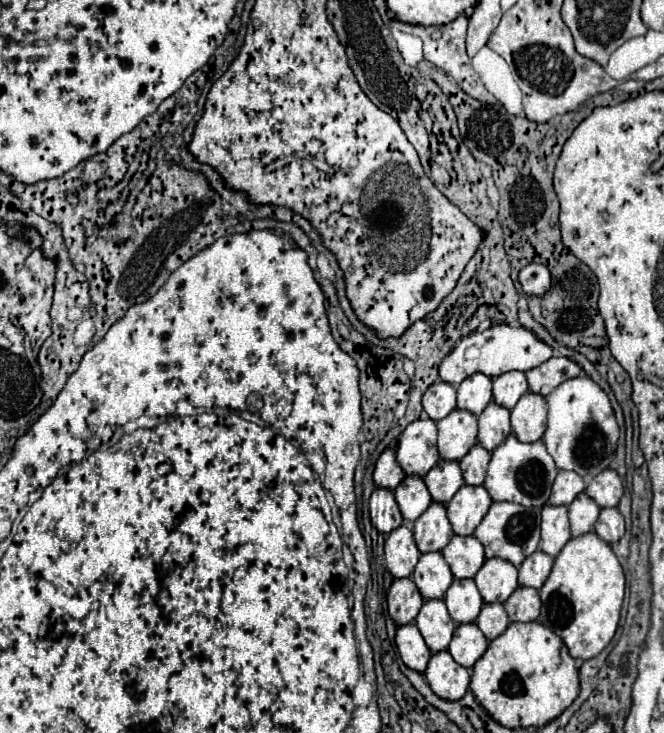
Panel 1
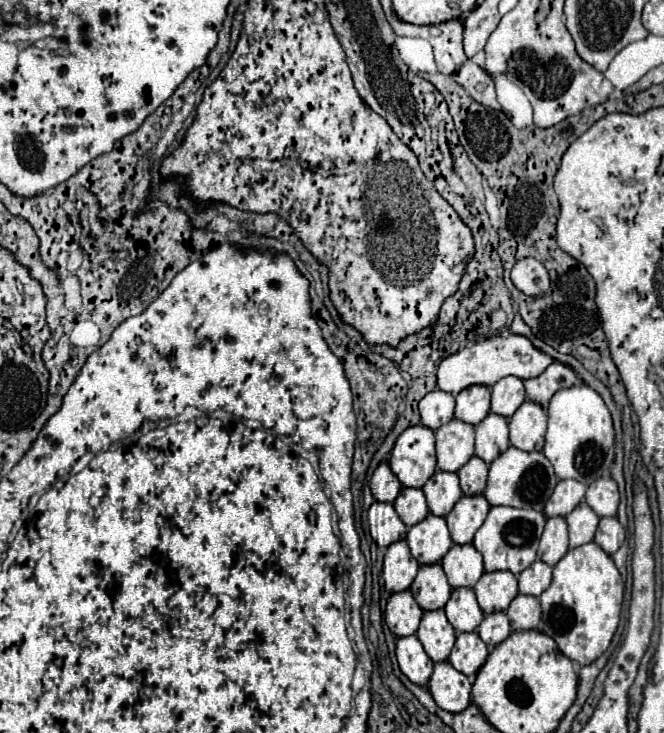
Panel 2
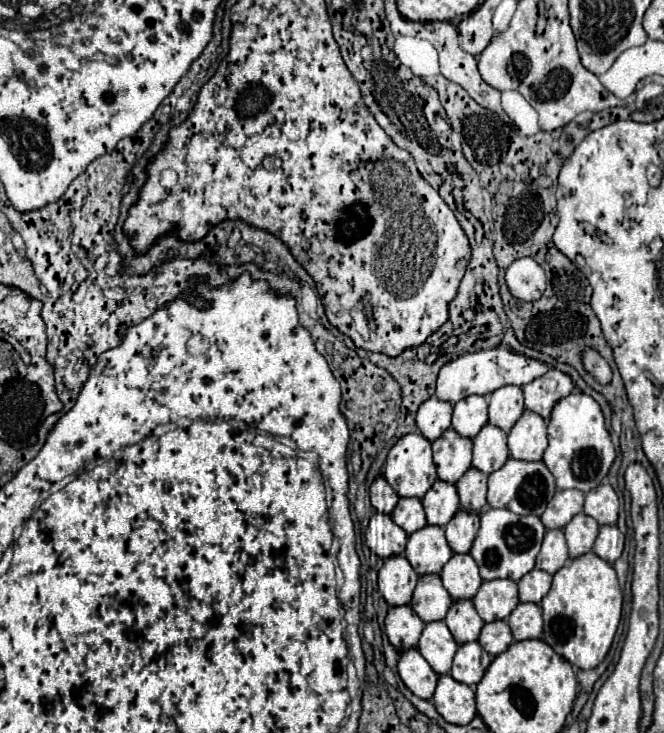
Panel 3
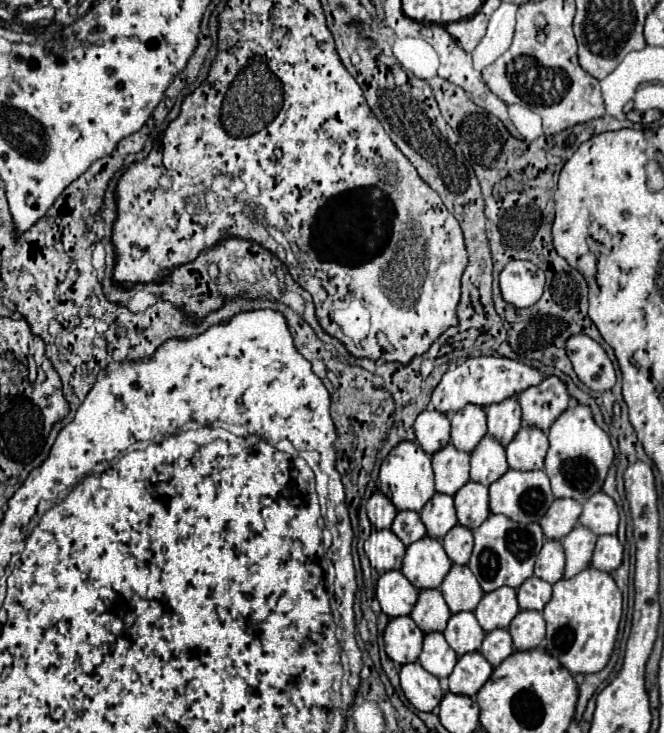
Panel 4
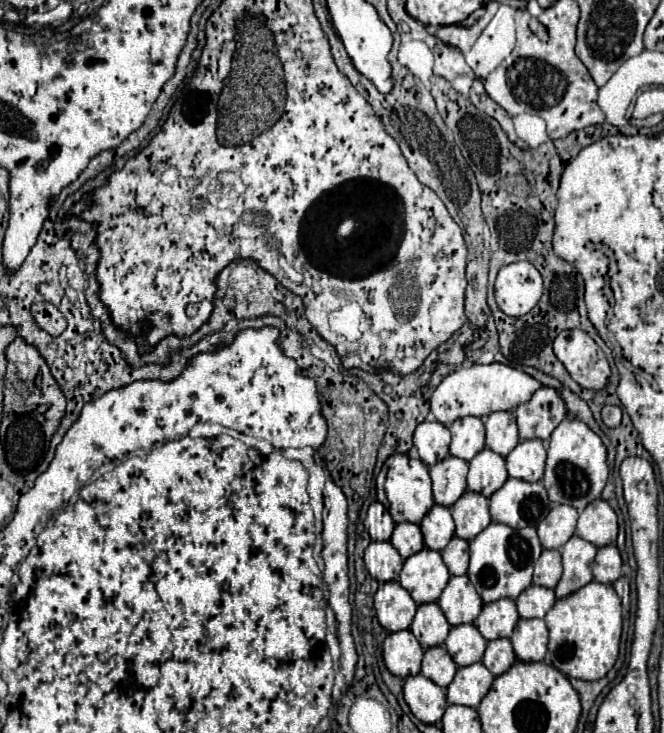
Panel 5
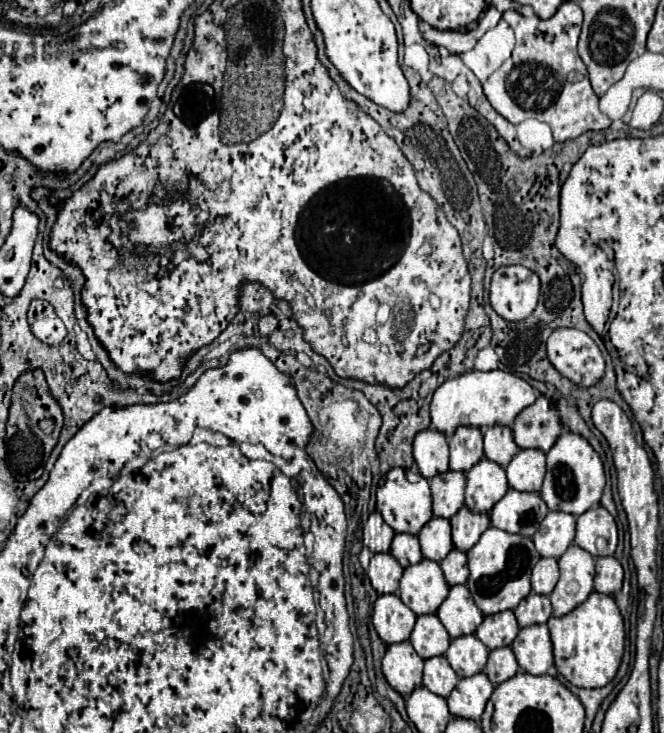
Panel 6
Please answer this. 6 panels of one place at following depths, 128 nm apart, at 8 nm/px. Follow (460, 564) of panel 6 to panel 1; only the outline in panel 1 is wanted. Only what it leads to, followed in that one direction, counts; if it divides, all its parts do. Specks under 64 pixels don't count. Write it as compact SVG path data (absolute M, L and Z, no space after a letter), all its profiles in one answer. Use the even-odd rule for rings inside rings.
M464 484L454 494L454 498L446 504L454 534L460 534L460 536L474 534L476 526L482 522L490 504L492 504L492 498L484 486Z

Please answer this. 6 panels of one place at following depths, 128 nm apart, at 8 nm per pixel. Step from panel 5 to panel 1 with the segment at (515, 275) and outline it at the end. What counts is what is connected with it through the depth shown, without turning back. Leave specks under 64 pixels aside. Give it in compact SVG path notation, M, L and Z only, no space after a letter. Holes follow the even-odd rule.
M528 264L526 268L520 270L518 278L520 278L522 290L528 296L544 296L552 286L550 272L544 264Z

